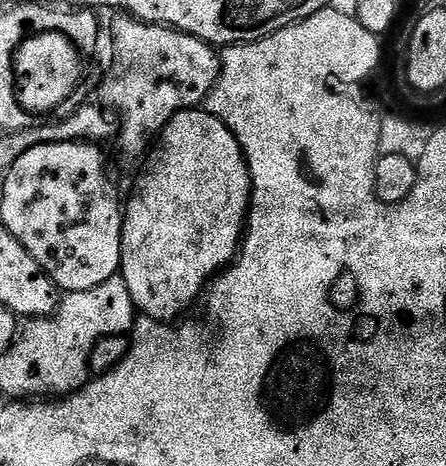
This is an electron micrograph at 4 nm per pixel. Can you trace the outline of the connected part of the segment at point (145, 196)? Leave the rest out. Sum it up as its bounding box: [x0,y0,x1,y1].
[121,107,251,323]

